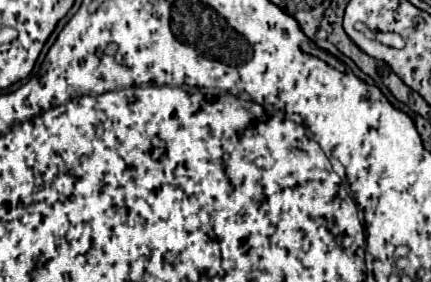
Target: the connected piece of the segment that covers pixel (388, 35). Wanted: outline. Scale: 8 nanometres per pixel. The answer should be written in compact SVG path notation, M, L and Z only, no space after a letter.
M383 32L376 34L376 40L380 43L394 47L396 49L401 49L405 46L405 42L400 37L400 35L394 33L394 32Z

